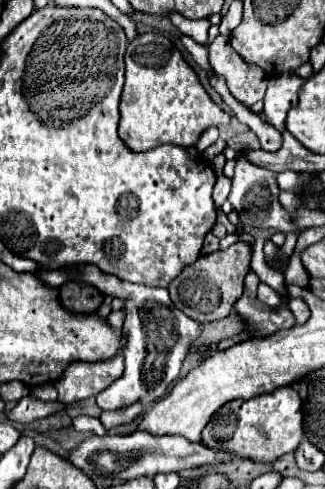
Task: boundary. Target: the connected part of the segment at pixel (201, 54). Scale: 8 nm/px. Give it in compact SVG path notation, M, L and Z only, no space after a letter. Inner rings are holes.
M187 35L181 36L181 42L187 47L187 51L191 53L191 57L195 59L195 63L199 63L199 67L201 67L205 73L211 73L211 71L213 71L211 65L209 65L209 61L207 61L207 49L205 49L205 47L197 45L197 43L195 43L191 37L187 37Z

